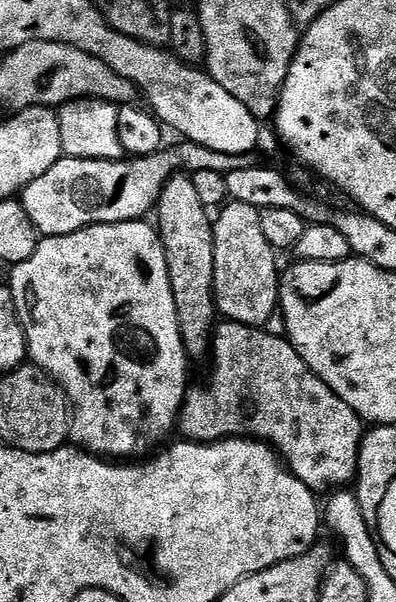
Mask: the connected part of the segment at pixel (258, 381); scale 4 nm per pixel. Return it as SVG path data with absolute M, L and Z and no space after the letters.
M221 320L210 338L212 374L208 385L193 384L184 396L178 418L178 433L192 443L211 443L225 439L255 439L272 446L282 458L288 470L306 487L313 491L331 490L333 487L348 487L355 482L360 441L366 432L365 422L354 410L298 355L292 342L284 337L267 333L264 327L243 325L237 321Z

